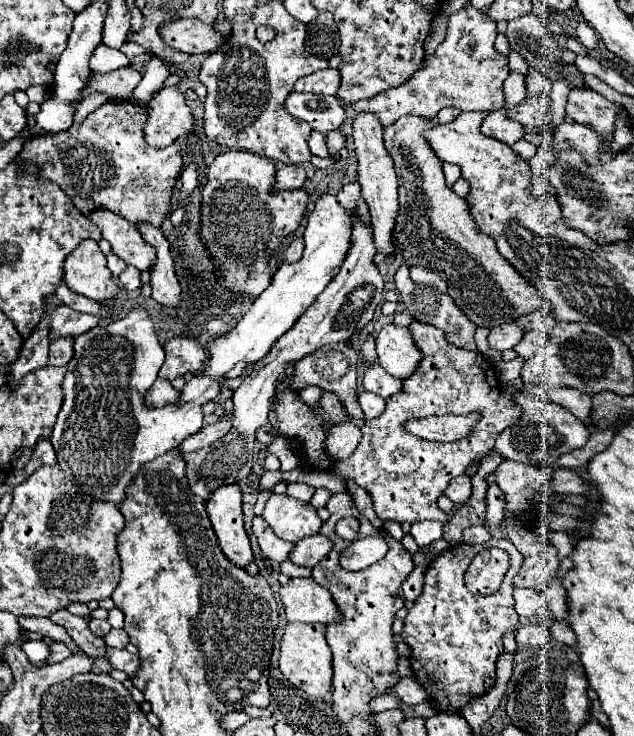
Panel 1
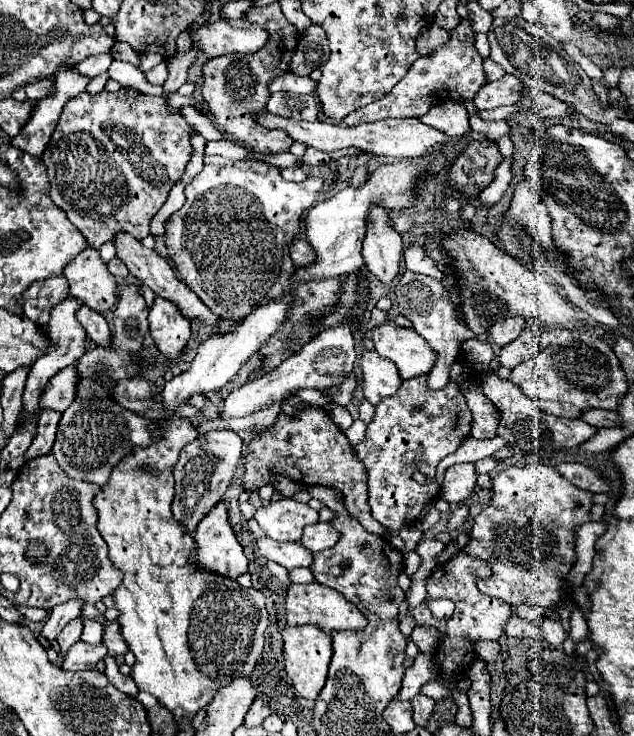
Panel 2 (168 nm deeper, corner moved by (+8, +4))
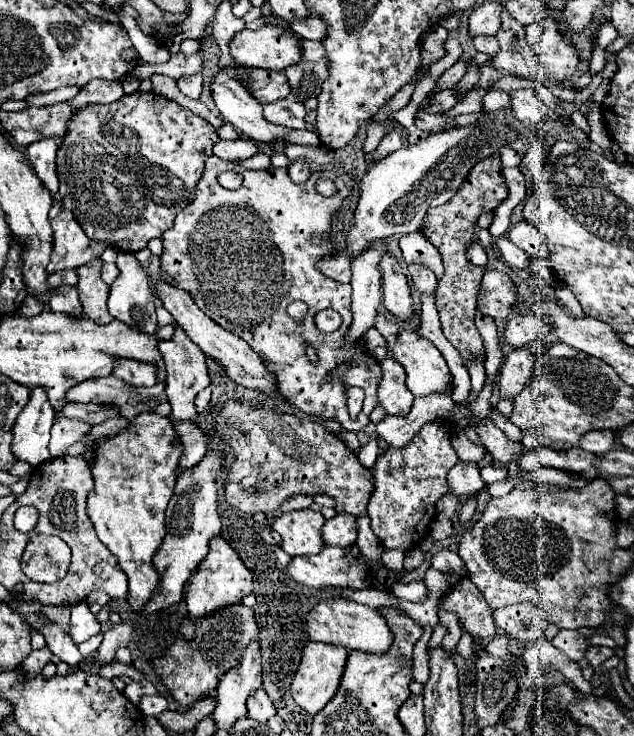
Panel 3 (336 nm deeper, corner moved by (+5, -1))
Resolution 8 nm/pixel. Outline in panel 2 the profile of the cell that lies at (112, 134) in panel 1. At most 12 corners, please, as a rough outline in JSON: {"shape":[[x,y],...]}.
{"shape":[[80,93],[46,153],[94,249],[142,239],[192,133],[164,97]]}

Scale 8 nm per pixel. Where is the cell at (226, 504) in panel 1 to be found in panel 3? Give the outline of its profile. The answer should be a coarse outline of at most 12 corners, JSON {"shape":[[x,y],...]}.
{"shape":[[219,534],[187,584],[201,618],[253,592],[251,572]]}

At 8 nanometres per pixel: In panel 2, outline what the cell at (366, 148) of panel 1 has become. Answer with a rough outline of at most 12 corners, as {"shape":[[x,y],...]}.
{"shape":[[372,209],[364,265],[382,283],[398,277],[402,239]]}

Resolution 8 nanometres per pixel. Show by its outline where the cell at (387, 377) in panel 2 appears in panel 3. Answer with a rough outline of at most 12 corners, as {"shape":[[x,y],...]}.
{"shape":[[391,356],[381,362],[379,406],[387,414],[407,414],[413,394],[403,366]]}

